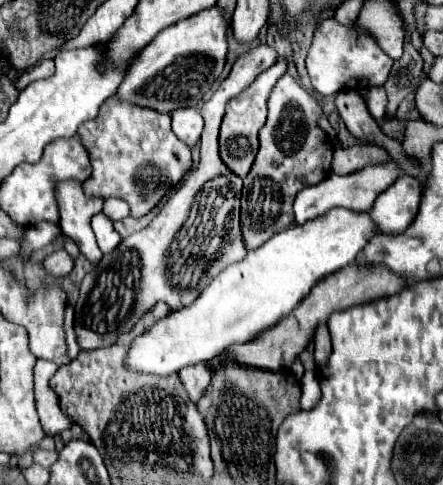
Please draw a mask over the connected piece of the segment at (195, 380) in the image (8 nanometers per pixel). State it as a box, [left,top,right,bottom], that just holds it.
[180,364,210,402]

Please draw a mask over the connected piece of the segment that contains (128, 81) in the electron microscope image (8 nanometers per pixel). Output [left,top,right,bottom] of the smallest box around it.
[118,6,228,112]

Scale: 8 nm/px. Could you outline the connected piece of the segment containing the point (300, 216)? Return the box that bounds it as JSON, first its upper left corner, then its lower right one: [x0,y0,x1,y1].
[294,160,402,224]

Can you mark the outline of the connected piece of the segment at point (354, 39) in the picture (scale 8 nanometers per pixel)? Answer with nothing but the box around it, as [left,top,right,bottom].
[306,18,392,96]

